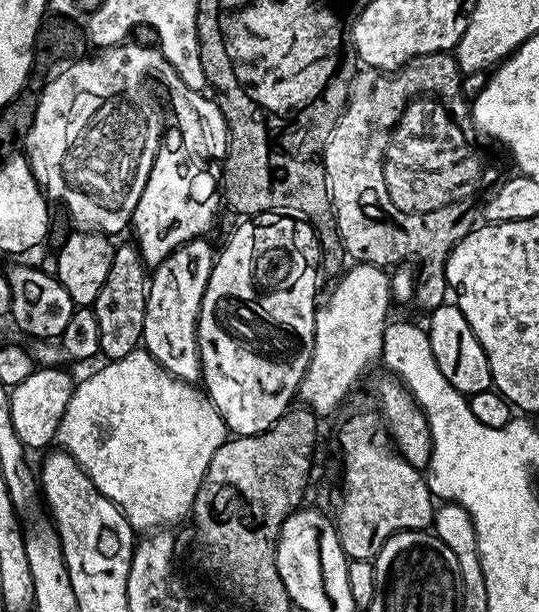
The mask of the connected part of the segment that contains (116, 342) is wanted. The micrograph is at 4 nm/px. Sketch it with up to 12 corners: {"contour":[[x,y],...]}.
{"contour":[[119,244],[93,305],[108,361],[140,347],[149,268]]}

